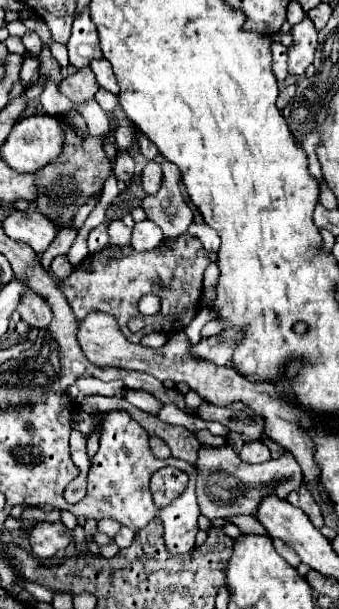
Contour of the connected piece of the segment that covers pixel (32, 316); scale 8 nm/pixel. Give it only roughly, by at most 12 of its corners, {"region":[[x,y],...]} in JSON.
{"region":[[25,295],[17,307],[35,329],[51,323],[51,307],[39,295]]}

